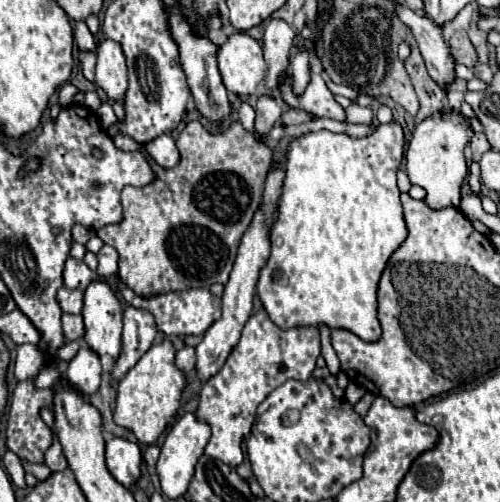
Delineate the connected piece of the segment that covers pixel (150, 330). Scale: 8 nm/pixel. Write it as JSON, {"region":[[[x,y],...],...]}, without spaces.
{"region":[[[131,305],[123,311],[123,347],[111,371],[115,381],[119,381],[141,359],[141,355],[151,347],[155,333],[157,327],[151,313]]]}

